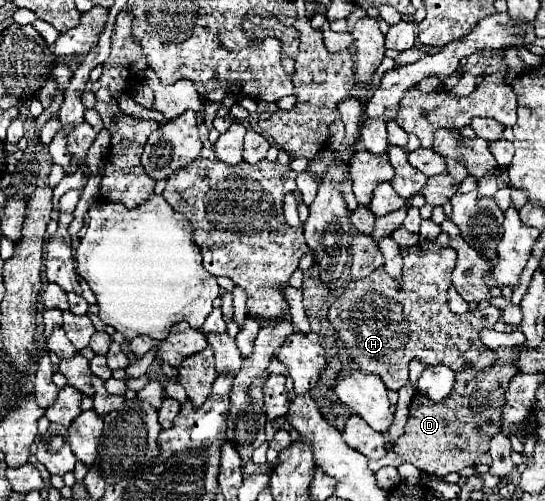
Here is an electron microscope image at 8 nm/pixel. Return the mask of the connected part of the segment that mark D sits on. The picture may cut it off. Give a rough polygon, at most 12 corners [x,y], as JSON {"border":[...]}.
{"border":[[517,348],[415,394],[393,452],[427,474],[475,466],[501,430]]}

